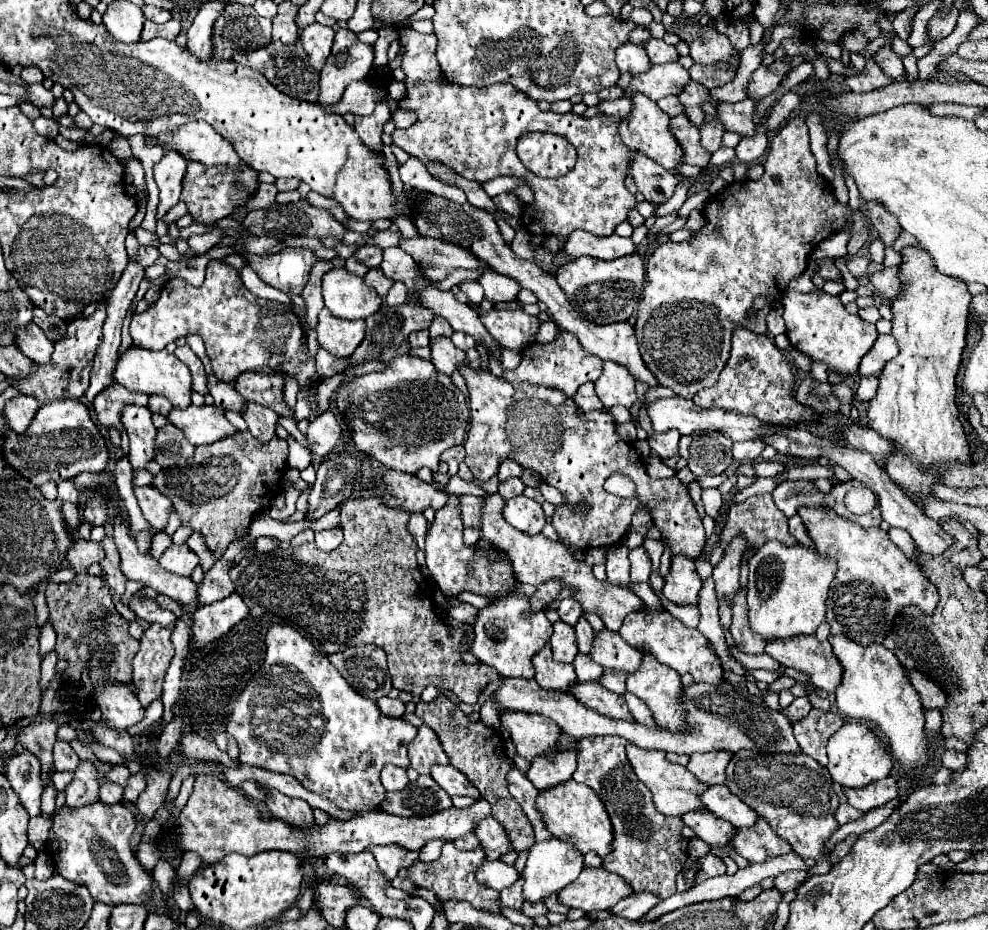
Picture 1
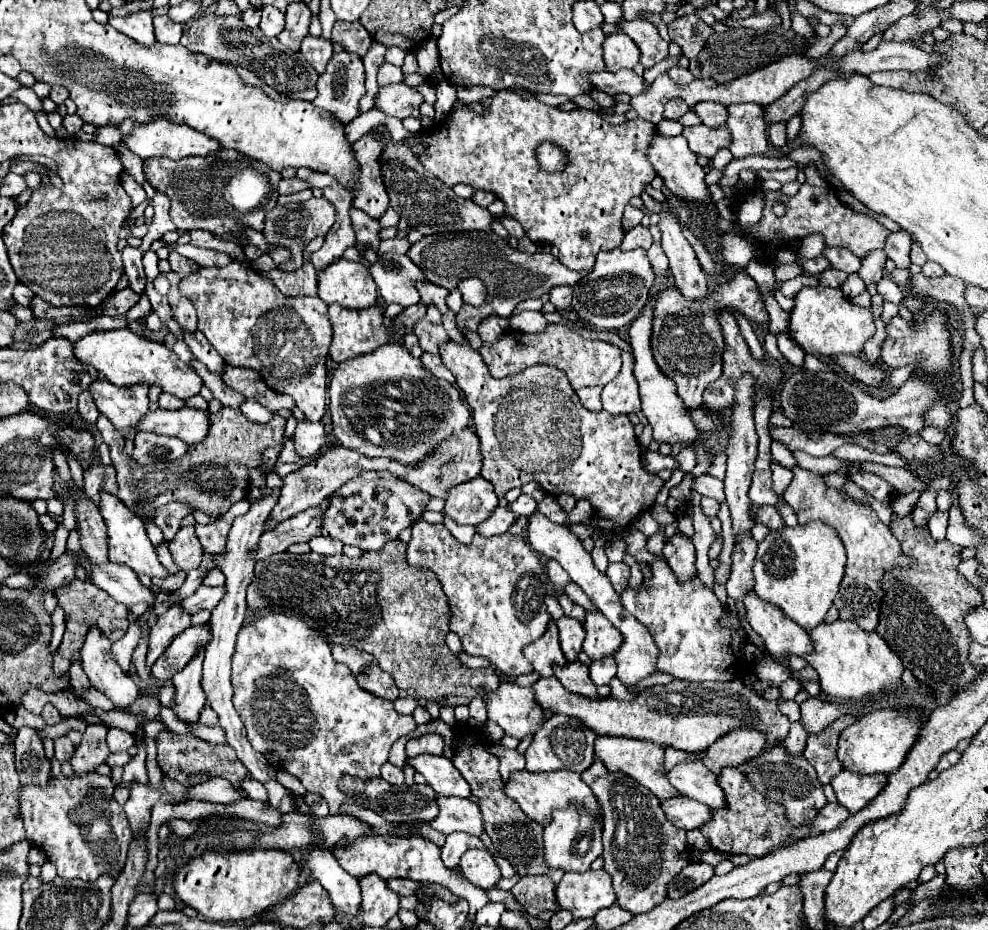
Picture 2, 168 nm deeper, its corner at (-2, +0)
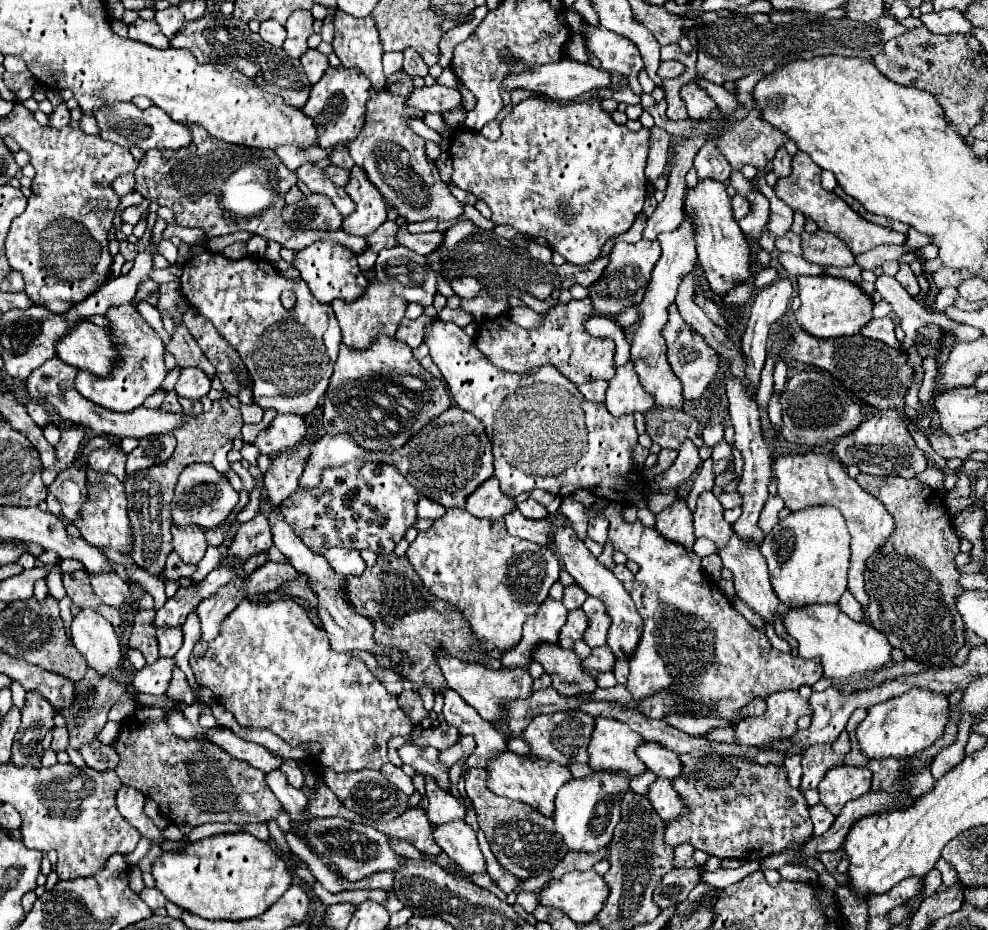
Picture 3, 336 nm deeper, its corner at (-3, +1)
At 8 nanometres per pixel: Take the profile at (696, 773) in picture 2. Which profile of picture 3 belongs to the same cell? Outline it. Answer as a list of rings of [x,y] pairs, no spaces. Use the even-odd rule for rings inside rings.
[[[644,741],[642,745],[638,745],[636,755],[644,761],[646,769],[658,777],[674,779],[680,775],[682,765],[680,765],[678,755],[656,741]]]

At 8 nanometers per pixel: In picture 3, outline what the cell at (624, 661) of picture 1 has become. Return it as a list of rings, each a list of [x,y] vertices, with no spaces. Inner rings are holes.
[[[588,597],[582,605],[586,617],[588,617],[588,627],[582,635],[582,639],[590,645],[590,647],[602,647],[606,645],[606,635],[610,629],[610,617],[606,613],[606,607],[602,601],[598,601],[596,597]]]

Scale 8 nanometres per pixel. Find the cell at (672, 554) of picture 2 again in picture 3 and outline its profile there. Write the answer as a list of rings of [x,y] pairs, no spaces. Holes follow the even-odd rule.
[[[676,499],[668,509],[656,515],[656,531],[664,535],[666,539],[684,545],[686,549],[692,549],[696,541],[694,525],[692,525],[692,511],[688,509],[684,499]]]

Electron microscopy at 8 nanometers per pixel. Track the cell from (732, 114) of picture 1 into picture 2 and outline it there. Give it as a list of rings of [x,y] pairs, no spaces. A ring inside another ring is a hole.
[[[699,102],[699,104],[693,106],[693,112],[709,128],[721,128],[721,126],[725,126],[727,124],[727,116],[729,116],[727,106],[719,104],[719,102]]]

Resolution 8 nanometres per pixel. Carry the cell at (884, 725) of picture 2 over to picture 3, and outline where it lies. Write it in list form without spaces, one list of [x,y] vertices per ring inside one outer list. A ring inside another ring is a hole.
[[[910,689],[908,693],[878,703],[868,711],[866,721],[858,725],[860,749],[872,759],[876,757],[908,759],[928,749],[936,739],[944,735],[948,713],[950,713],[948,697],[944,693],[934,693],[930,689]]]

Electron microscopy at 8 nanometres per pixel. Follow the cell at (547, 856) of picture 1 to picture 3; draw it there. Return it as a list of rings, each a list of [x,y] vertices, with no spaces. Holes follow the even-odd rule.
[[[596,771],[592,777],[568,781],[556,795],[556,831],[572,851],[598,851],[612,841],[614,827],[620,823],[620,799],[630,789],[632,777],[616,771]]]

